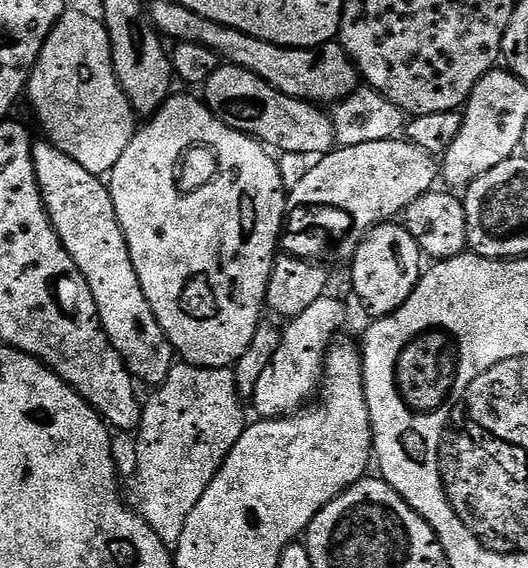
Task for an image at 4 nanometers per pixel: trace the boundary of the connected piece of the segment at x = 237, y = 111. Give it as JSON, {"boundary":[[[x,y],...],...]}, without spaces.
{"boundary":[[[220,66],[213,78],[202,85],[201,96],[207,109],[225,126],[247,136],[253,136],[268,149],[280,148],[283,152],[300,152],[303,156],[326,156],[336,147],[335,126],[330,115],[322,107],[292,96],[283,96],[281,90],[269,86],[257,74],[244,68]]]}

